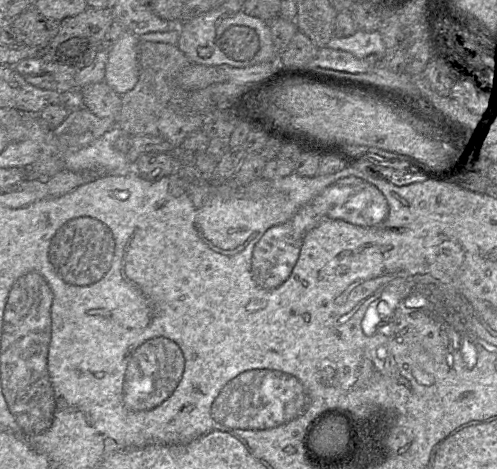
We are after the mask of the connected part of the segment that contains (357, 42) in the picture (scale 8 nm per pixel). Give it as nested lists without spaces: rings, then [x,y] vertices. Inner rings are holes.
[[[356,30],[347,37],[333,36],[326,47],[347,51],[357,58],[364,58],[372,53],[385,53],[385,44],[378,30]]]

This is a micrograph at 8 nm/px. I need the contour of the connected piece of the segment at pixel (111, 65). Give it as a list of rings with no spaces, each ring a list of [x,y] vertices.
[[[127,30],[110,50],[103,82],[120,96],[137,84],[139,42],[139,37]]]

